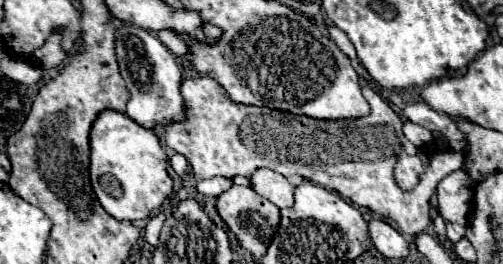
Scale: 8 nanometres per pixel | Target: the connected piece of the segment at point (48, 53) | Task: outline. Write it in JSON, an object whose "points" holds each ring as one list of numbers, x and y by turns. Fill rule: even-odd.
{"points":[[60,30,48,38,48,42,44,44,44,48,36,50,34,58,36,58,36,62,38,62,40,66,44,66,44,68,54,68,54,66,66,62,68,52,64,52,62,46,60,46]]}

